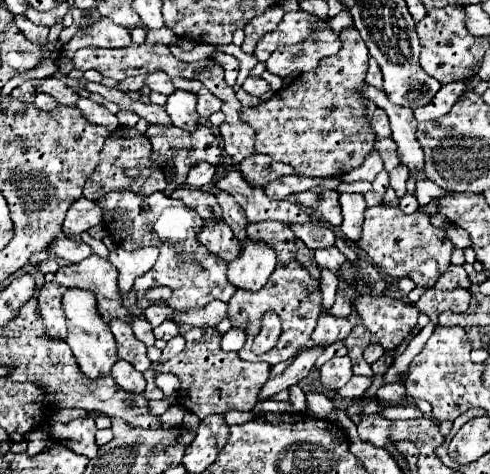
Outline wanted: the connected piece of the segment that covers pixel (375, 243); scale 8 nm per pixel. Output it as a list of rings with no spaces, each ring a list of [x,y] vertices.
[[[377,204],[365,210],[365,222],[357,246],[365,250],[373,264],[383,268],[393,278],[411,278],[417,286],[431,288],[437,278],[449,268],[453,242],[443,228],[431,224],[431,216],[425,212],[403,214],[399,206]]]

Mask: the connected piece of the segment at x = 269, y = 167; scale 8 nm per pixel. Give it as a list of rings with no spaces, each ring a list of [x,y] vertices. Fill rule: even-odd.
[[[253,154],[249,156],[247,160],[241,162],[239,166],[243,178],[251,184],[251,186],[257,186],[257,188],[265,188],[269,182],[281,178],[281,176],[295,176],[297,172],[291,170],[291,166],[287,164],[279,164],[279,162],[273,162],[269,156],[265,154]]]

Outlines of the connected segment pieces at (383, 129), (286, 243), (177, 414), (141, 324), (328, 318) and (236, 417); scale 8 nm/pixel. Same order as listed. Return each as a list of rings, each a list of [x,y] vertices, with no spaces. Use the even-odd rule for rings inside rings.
[[[375,110],[375,114],[373,114],[373,120],[371,120],[371,126],[373,126],[373,130],[375,130],[375,134],[377,136],[391,136],[391,128],[389,128],[389,120],[387,120],[387,116],[383,114],[383,110]]]
[[[265,220],[265,222],[249,222],[247,224],[247,236],[251,236],[257,242],[269,244],[277,252],[277,262],[287,264],[295,260],[295,236],[289,230],[287,224]]]
[[[173,404],[173,406],[167,408],[167,412],[161,416],[161,428],[181,426],[181,424],[183,424],[183,414],[185,414],[185,410],[181,410],[179,404]]]
[[[135,318],[133,320],[133,332],[135,336],[145,344],[145,346],[153,346],[155,344],[155,336],[153,336],[153,328],[147,320],[143,318]]]
[[[321,312],[319,314],[319,324],[313,332],[313,336],[309,338],[309,342],[305,342],[305,346],[301,350],[309,350],[315,346],[331,346],[335,342],[341,342],[347,338],[347,334],[351,332],[351,322],[349,318],[335,318],[329,312]]]
[[[229,410],[226,413],[222,414],[224,421],[229,426],[235,424],[243,424],[250,421],[253,418],[253,412],[241,412],[237,410]]]

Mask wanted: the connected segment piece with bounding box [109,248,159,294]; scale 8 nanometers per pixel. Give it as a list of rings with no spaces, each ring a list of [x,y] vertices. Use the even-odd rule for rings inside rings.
[[[123,248],[111,250],[109,260],[119,272],[119,292],[127,294],[133,288],[135,278],[149,272],[151,266],[157,262],[157,258],[159,258],[157,248],[141,248],[135,252],[127,252]]]

